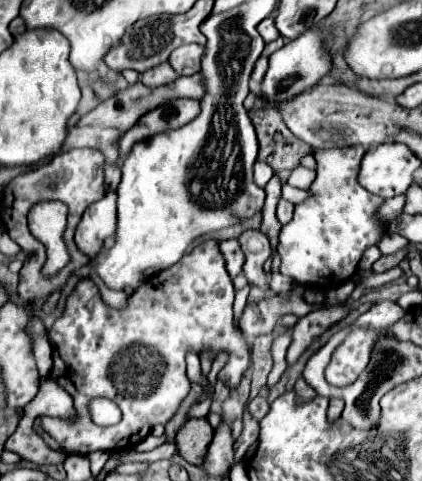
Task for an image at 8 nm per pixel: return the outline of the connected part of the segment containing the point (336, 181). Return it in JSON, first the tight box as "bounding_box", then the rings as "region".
{"bounding_box":[277,146,383,290],"region":[[[361,146],[315,152],[317,178],[309,188],[313,198],[295,206],[293,220],[279,234],[277,252],[283,276],[289,276],[301,286],[317,286],[321,290],[339,288],[357,274],[363,252],[379,242],[375,212],[383,204],[383,198],[369,194],[357,182],[363,154],[365,150]]]}

